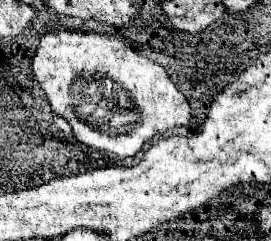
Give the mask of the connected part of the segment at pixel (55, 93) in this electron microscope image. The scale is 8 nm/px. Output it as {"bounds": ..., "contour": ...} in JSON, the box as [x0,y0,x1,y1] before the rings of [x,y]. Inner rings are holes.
{"bounds":[33,31,193,157],"contour":[[[79,31],[47,33],[33,57],[33,73],[47,93],[51,109],[69,121],[77,141],[117,157],[133,157],[149,139],[177,127],[187,127],[193,117],[189,99],[171,81],[167,69],[143,57],[131,45],[119,43],[119,39],[111,35]]]}

